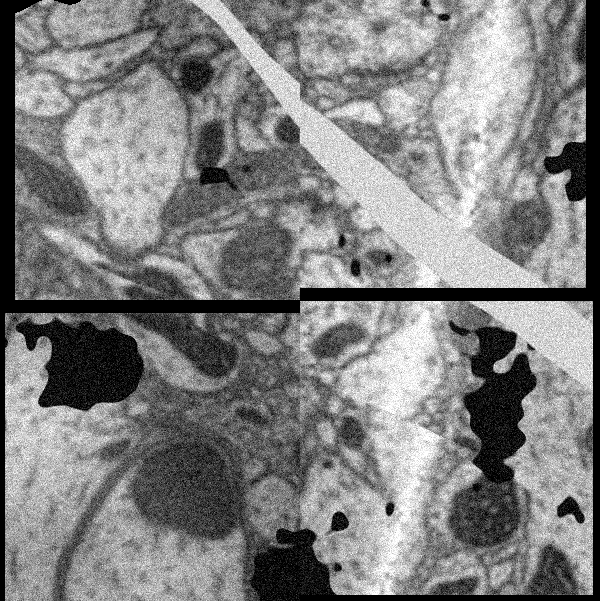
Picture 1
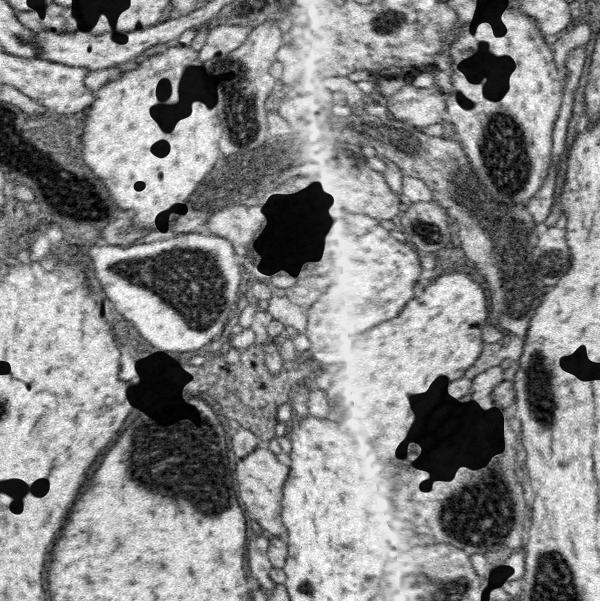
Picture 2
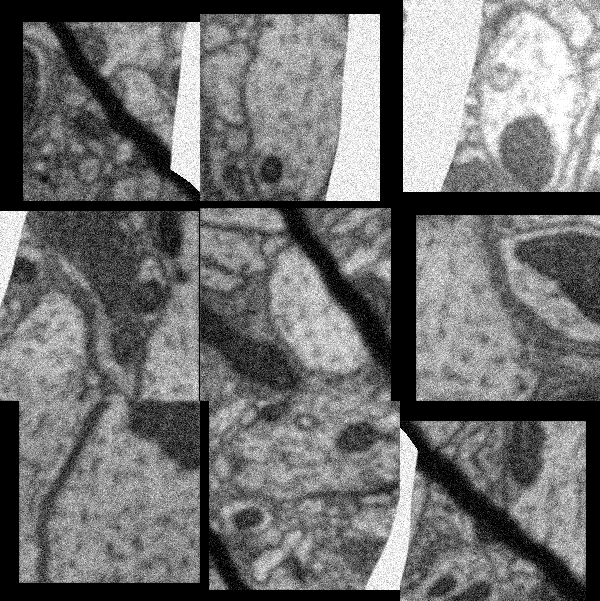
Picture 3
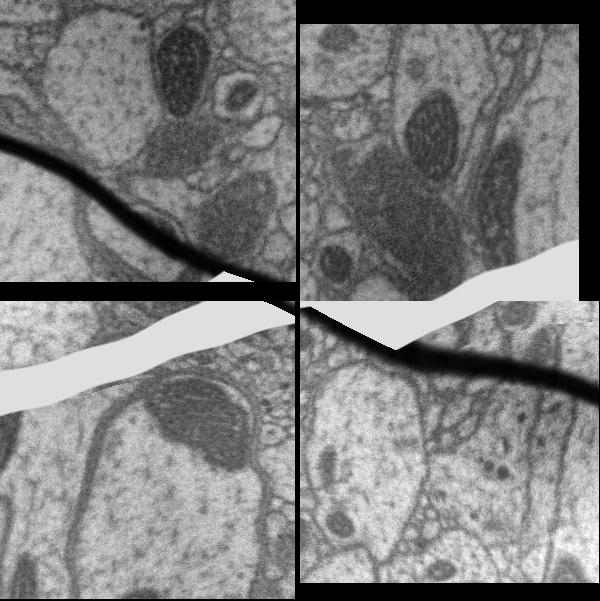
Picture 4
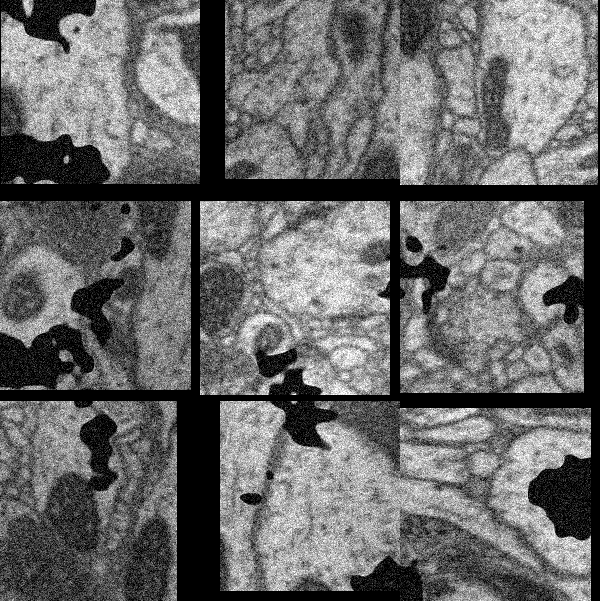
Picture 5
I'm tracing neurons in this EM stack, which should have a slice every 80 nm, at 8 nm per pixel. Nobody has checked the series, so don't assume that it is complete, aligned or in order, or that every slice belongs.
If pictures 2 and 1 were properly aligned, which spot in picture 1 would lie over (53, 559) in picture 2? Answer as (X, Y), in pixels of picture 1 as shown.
(63, 566)

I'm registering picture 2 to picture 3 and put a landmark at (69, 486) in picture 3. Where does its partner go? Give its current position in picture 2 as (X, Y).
(66, 536)

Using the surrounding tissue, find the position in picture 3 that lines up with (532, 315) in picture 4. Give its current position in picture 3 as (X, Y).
(162, 307)

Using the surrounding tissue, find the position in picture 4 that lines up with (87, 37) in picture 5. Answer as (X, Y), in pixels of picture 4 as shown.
(46, 198)

